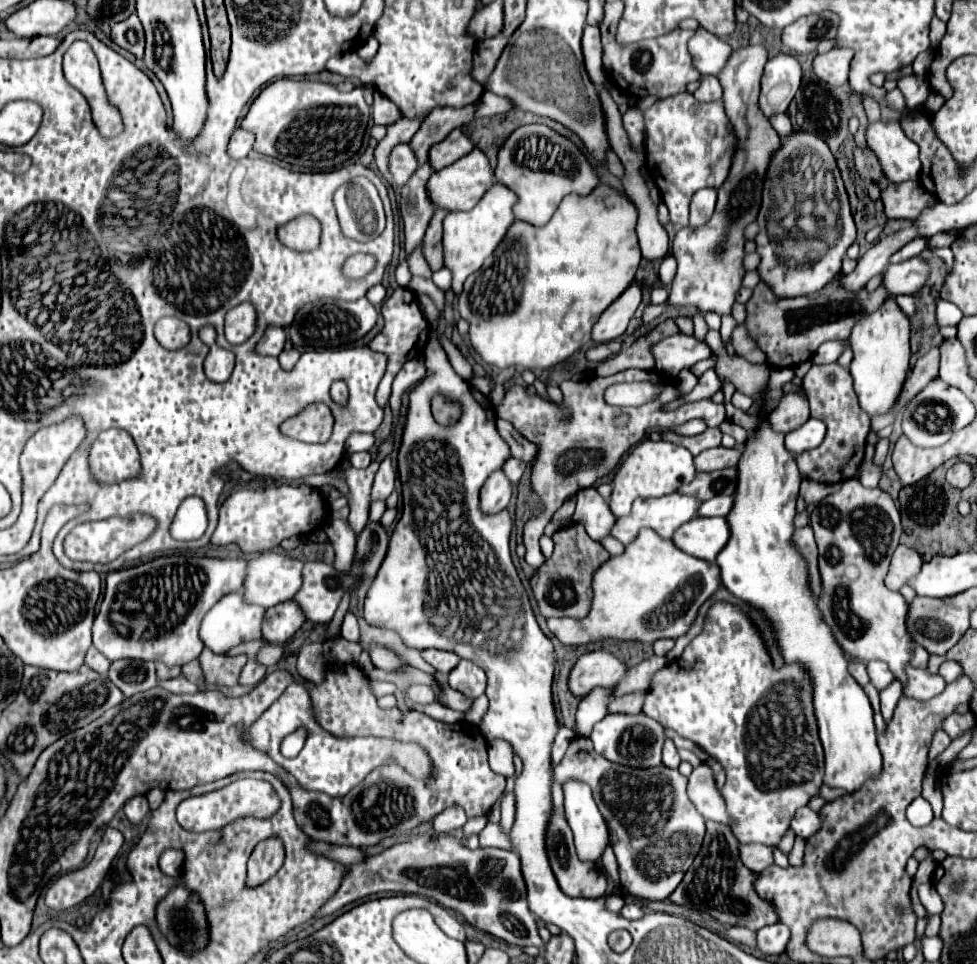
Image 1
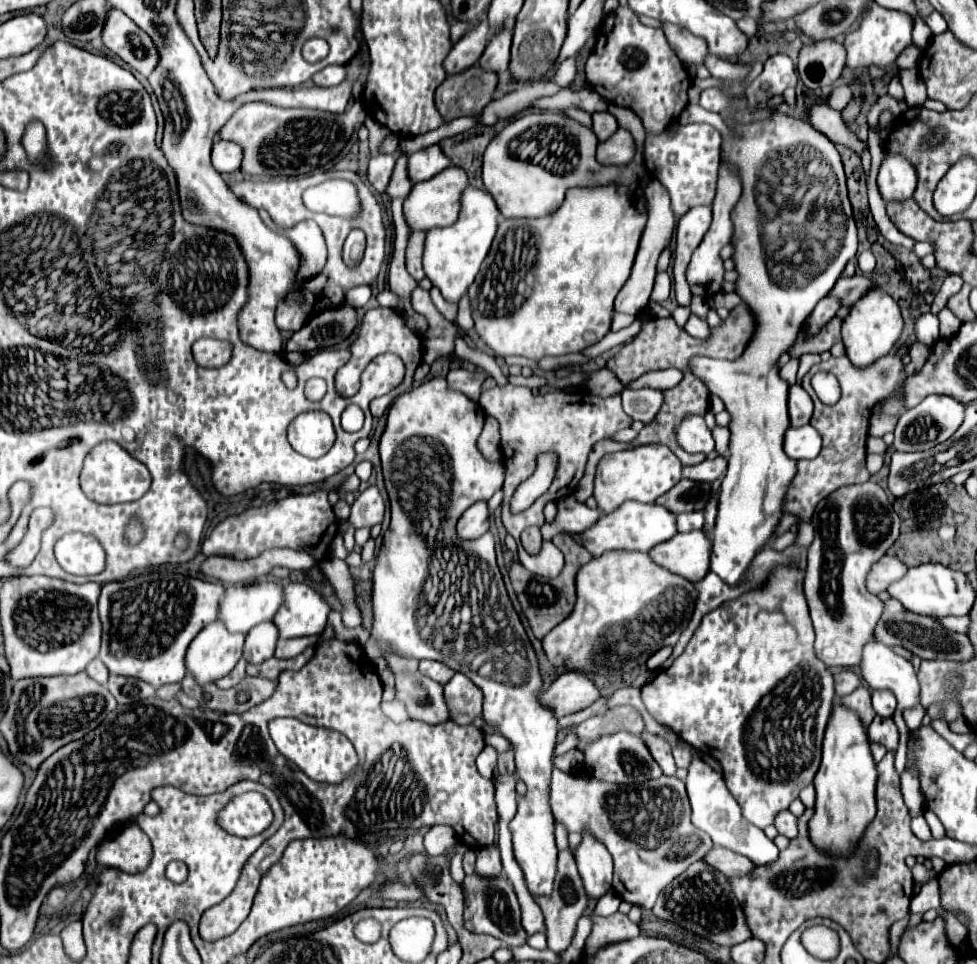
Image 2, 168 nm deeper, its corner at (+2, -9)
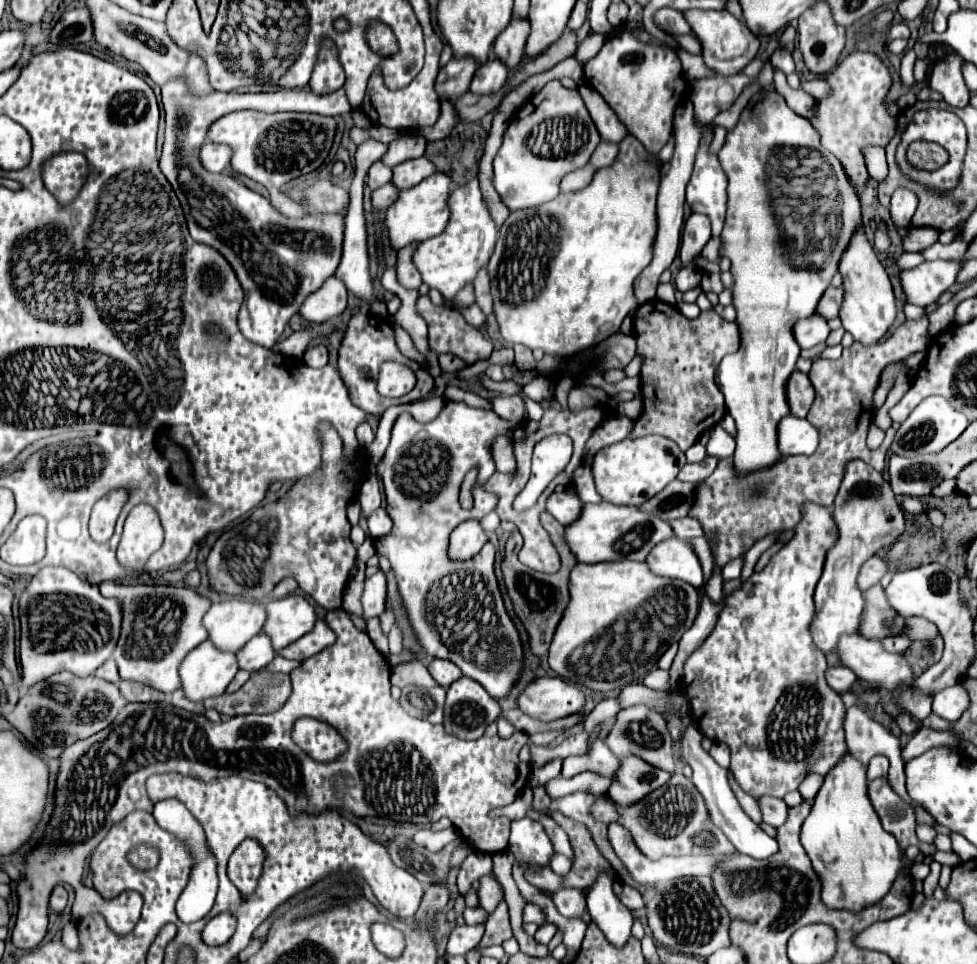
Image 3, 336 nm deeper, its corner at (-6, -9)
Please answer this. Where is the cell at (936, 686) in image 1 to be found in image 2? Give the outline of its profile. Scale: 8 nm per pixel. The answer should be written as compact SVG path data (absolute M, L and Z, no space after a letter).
M871 641L869 645L865 645L863 649L863 661L861 661L861 677L863 681L867 681L869 689L889 689L893 691L893 695L897 697L897 709L895 709L895 724L899 729L899 745L895 755L895 769L901 774L907 762L907 742L909 737L909 730L903 719L902 713L905 709L911 709L915 705L919 705L919 679L917 673L911 665L911 661L895 655L891 651L891 647L879 643L879 641Z

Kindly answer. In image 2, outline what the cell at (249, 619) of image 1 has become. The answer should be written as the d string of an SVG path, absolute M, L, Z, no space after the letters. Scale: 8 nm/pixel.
M221 621L205 625L187 649L187 671L205 685L225 677L243 657L245 633L231 633Z

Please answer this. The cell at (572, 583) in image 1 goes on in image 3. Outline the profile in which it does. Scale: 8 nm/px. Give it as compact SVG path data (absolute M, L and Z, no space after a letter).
M543 513L541 517L541 525L551 535L551 541L555 545L555 549L559 551L561 557L561 569L553 575L539 575L535 571L531 571L529 567L525 567L523 563L519 563L517 553L521 549L521 533L515 531L507 543L505 543L505 559L501 563L501 571L505 577L505 587L507 587L507 595L513 603L513 611L515 615L521 619L521 623L527 629L529 635L529 649L533 655L545 655L549 651L555 627L569 603L569 591L567 591L567 581L569 581L569 573L571 569L577 565L573 553L567 549L567 543L563 541L563 525L559 525L559 521L551 519L549 513Z

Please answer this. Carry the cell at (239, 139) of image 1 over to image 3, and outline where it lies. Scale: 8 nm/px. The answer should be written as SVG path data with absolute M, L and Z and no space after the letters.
M205 141L203 149L199 151L199 161L203 161L203 167L209 173L221 173L229 167L231 149L227 145L217 145L217 143Z

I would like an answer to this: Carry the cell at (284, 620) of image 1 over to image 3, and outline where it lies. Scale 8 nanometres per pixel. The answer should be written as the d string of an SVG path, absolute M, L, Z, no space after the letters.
M265 633L255 635L243 649L237 651L239 669L245 669L249 673L255 673L255 671L267 667L273 657L275 657L275 651L271 647L269 637L265 637Z

